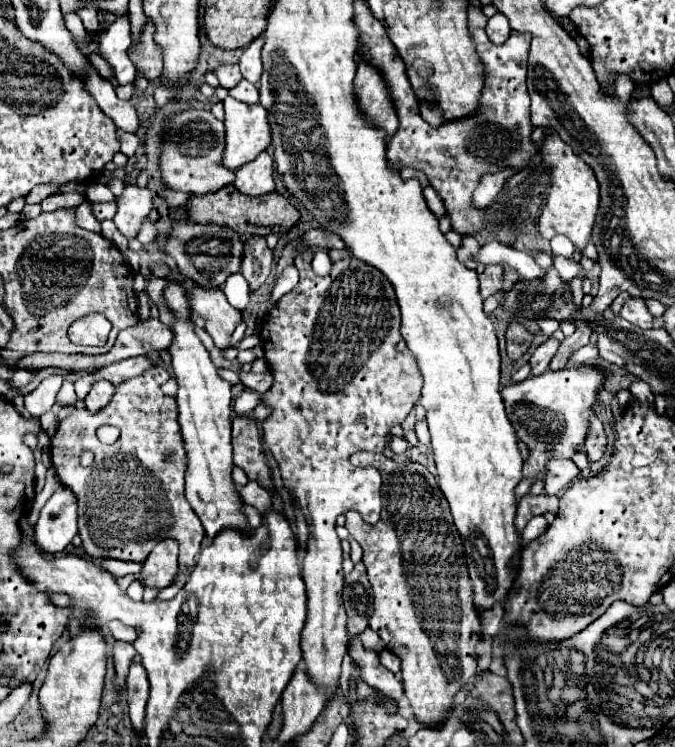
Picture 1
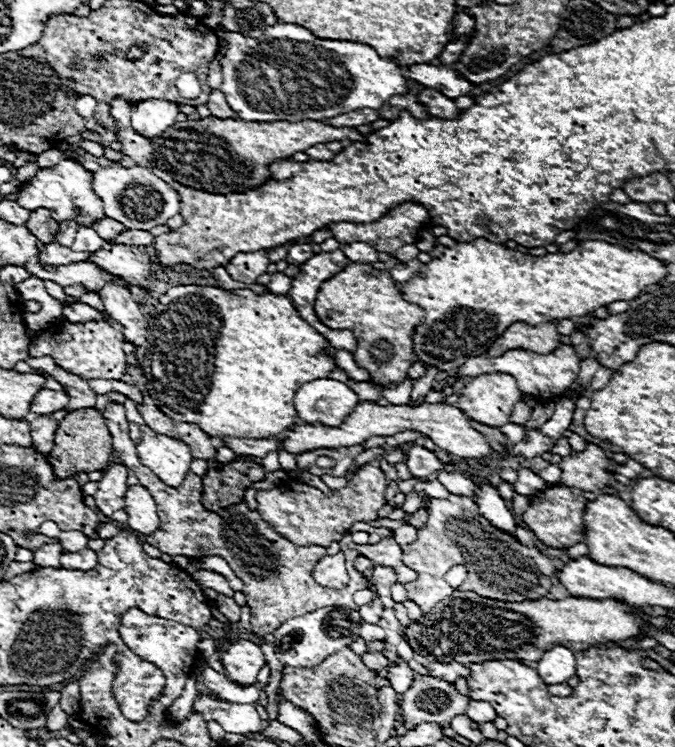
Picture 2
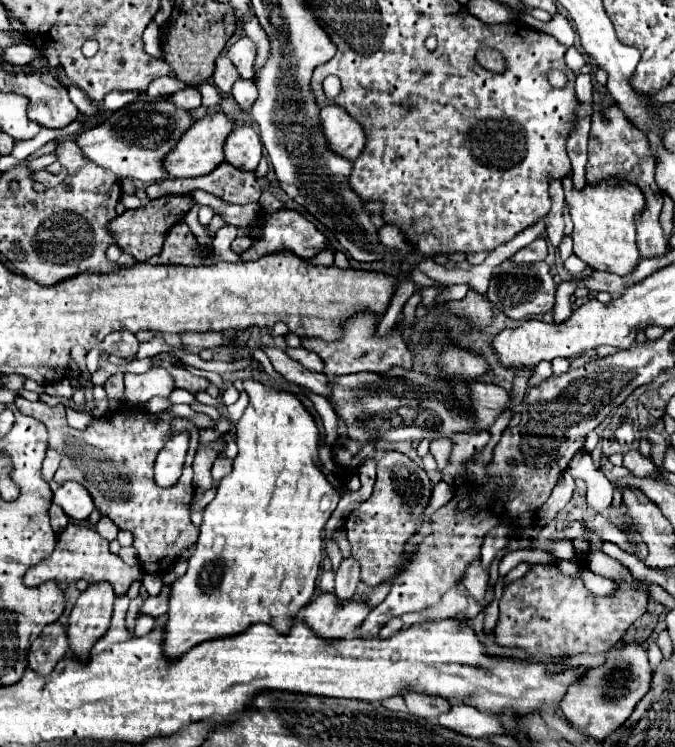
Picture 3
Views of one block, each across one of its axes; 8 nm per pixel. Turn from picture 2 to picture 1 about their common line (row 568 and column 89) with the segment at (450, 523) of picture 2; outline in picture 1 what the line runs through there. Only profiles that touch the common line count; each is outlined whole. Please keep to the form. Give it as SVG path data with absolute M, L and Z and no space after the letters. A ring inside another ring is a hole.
M164 366L148 368L144 374L120 384L110 404L98 414L82 408L64 418L52 438L54 468L60 482L70 488L78 498L78 534L82 538L86 554L92 558L144 562L152 552L154 544L164 538L172 538L180 544L180 570L184 570L194 564L194 558L200 552L204 526L184 498L184 448L180 440L180 426L176 422L176 398L162 394L160 388L168 378L170 374ZM104 424L112 424L122 430L120 440L112 446L102 446L96 436L96 430ZM82 450L96 452L96 460L90 468L82 468L78 462Z

